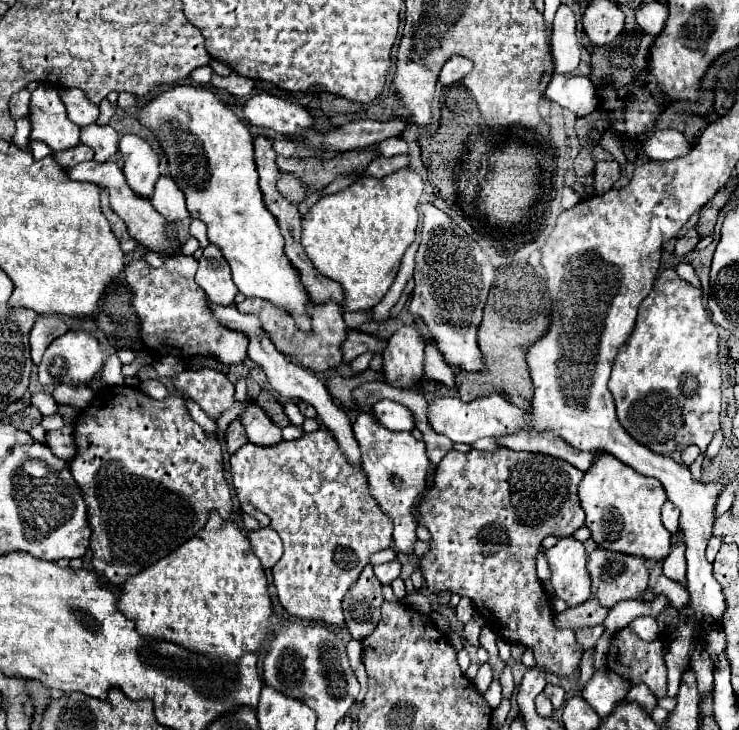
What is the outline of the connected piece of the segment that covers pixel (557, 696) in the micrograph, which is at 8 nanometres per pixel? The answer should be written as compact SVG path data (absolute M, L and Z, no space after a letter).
M547 684L543 692L545 692L545 694L551 698L551 702L553 702L553 708L555 708L555 710L563 706L563 702L565 702L565 692L563 692L563 688L561 688L561 686Z

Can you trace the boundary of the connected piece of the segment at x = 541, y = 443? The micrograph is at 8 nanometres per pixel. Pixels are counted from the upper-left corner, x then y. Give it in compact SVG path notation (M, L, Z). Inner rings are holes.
M519 430L515 434L505 434L505 436L497 438L497 446L499 448L509 448L509 450L525 450L525 452L549 454L549 456L561 458L561 460L577 466L581 472L587 472L591 468L593 460L597 458L597 454L601 452L601 450L581 452L581 450L569 446L557 434L553 434L553 430L543 430L543 432Z

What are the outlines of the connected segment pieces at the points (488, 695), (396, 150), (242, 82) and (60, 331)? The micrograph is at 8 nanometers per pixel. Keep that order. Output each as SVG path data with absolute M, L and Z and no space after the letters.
M495 677L488 688L488 690L483 694L487 703L493 708L497 708L502 700L502 688L499 683L499 680Z
M389 138L381 144L375 144L379 156L395 156L395 154L407 154L407 144L401 138Z
M231 72L231 76L227 76L227 78L221 78L221 76L215 74L211 84L215 88L227 90L229 94L235 94L235 96L247 96L253 90L253 86L255 86L255 82L251 78L245 78L245 76L237 74L237 72Z
M39 316L33 330L31 330L31 360L35 366L39 366L41 356L45 352L45 348L59 336L63 336L67 332L67 324L63 320L59 320L57 316Z

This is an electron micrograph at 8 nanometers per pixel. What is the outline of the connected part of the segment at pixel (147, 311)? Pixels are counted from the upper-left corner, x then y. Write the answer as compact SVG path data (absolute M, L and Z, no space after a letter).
M193 256L165 258L163 266L151 268L145 260L133 260L125 268L125 280L133 290L133 306L141 320L143 344L159 357L173 354L186 359L192 356L215 356L221 364L241 364L245 354L245 338L235 330L225 330L211 320L205 292L195 284L197 260Z

